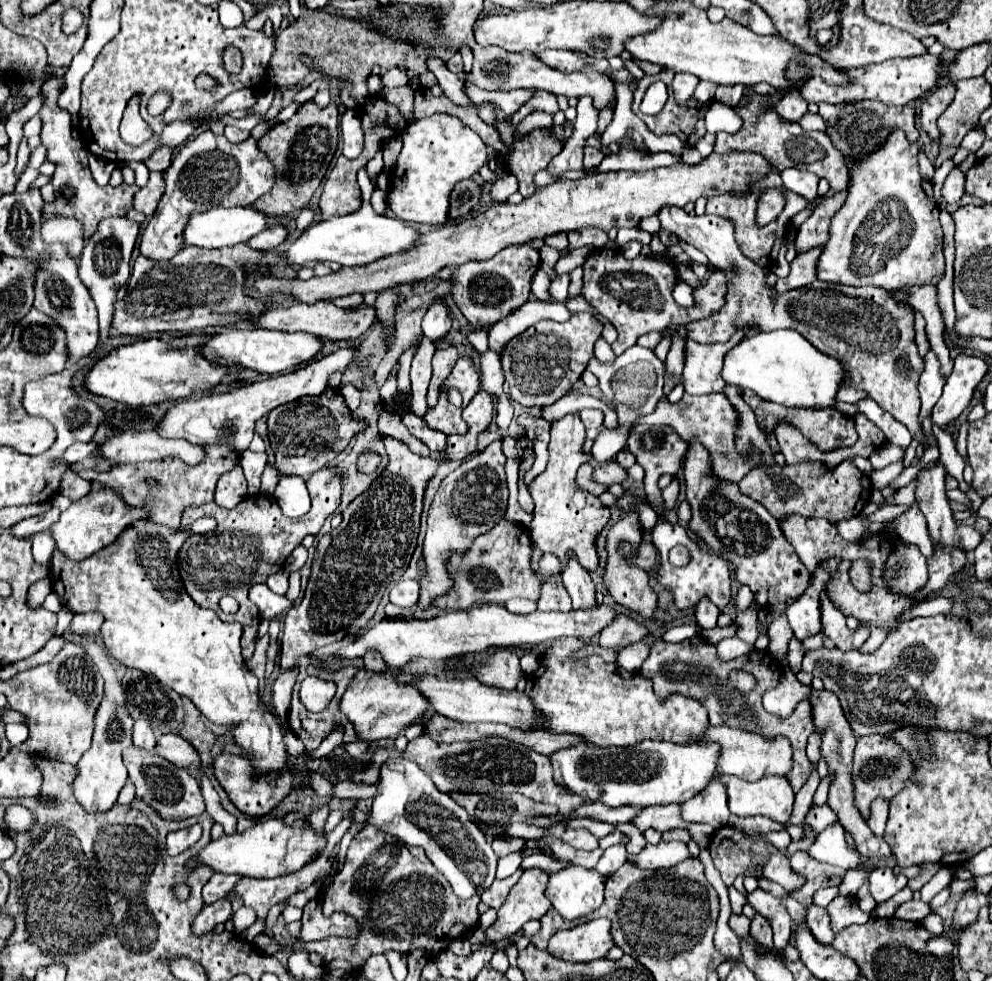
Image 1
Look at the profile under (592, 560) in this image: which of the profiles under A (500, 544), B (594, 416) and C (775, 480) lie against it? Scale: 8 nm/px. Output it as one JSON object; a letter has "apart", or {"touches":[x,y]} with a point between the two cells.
{"A":{"touches":[556,558]},"B":{"touches":[581,420]},"C":"apart"}

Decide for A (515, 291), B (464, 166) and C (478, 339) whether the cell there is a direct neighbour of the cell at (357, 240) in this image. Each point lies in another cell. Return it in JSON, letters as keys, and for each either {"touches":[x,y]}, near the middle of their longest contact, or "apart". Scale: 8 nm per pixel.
{"A":"apart","B":{"touches":[402,220]},"C":"apart"}

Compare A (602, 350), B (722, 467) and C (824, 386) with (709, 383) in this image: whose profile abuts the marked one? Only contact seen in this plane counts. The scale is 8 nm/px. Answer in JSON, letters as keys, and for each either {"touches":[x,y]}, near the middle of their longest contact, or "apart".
{"A":"apart","B":{"touches":[702,394]},"C":{"touches":[724,359]}}

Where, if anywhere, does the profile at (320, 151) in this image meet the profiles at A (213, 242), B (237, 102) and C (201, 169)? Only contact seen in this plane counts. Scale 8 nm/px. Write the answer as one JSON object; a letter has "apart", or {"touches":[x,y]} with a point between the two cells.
{"A":{"touches":[259,211]},"B":"apart","C":{"touches":[275,171]}}

